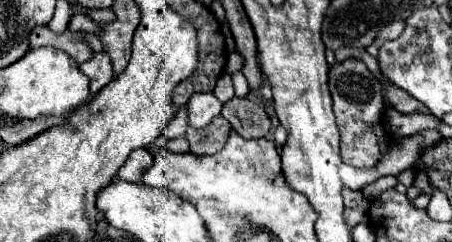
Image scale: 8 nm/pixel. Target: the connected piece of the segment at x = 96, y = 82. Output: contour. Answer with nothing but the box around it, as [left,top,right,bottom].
[81,53,113,95]

